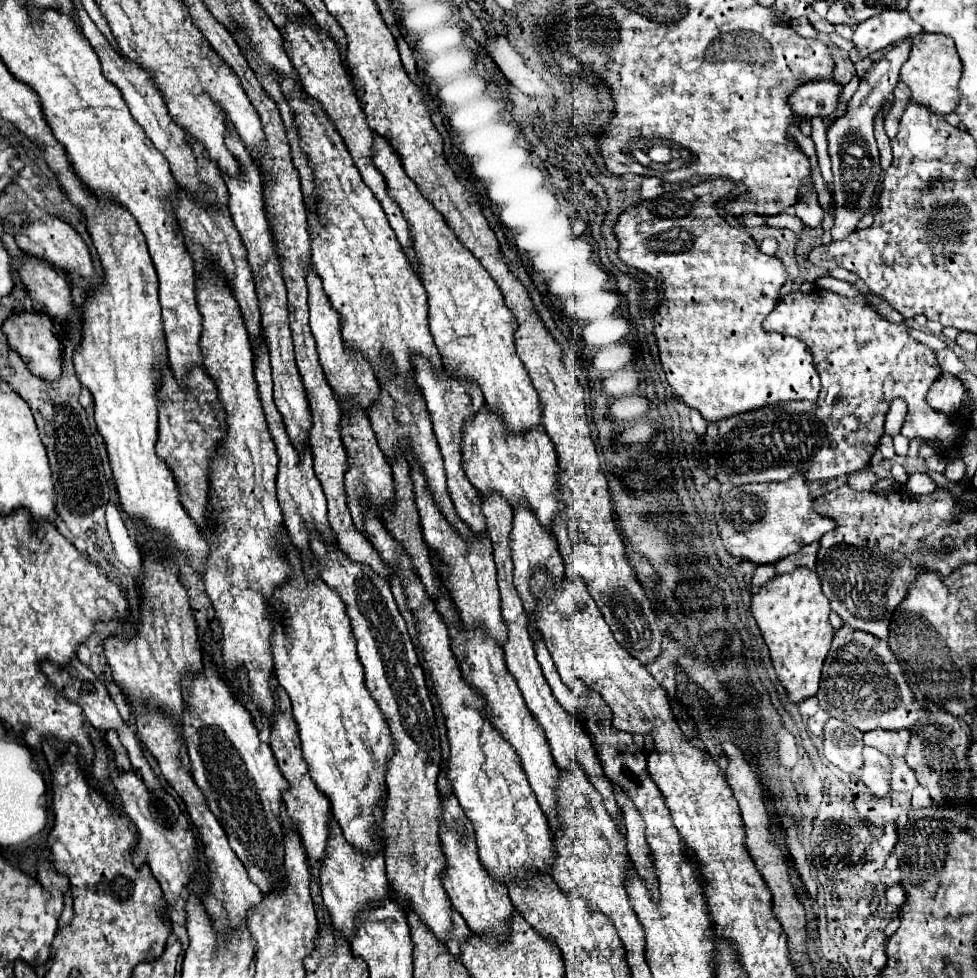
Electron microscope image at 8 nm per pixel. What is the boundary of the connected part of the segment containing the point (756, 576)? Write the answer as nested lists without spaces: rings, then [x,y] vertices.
[[[759,564],[753,572],[751,584],[753,586],[763,586],[767,580],[771,580],[775,576],[775,564]]]

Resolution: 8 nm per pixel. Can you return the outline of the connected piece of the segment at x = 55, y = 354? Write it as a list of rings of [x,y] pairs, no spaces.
[[[23,312],[23,314],[15,314],[11,318],[5,320],[3,324],[3,332],[9,340],[9,346],[13,348],[13,352],[17,352],[23,362],[27,364],[27,368],[39,376],[41,380],[47,380],[47,382],[55,382],[59,380],[61,376],[61,368],[63,368],[63,348],[61,348],[61,340],[59,336],[55,334],[57,328],[55,324],[51,322],[51,318],[47,318],[45,314],[37,314],[37,312]]]

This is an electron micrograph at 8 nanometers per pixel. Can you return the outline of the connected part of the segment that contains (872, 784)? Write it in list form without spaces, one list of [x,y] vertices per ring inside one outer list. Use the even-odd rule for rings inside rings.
[[[863,748],[865,768],[861,780],[875,796],[887,796],[891,790],[891,760],[875,748]]]

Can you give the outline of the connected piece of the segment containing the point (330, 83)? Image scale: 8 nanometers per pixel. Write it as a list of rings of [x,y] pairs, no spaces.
[[[291,18],[289,24],[287,24],[287,28],[285,28],[285,42],[283,44],[285,44],[285,50],[287,50],[289,58],[291,58],[293,68],[297,70],[297,74],[299,74],[299,78],[303,82],[305,92],[323,106],[325,114],[335,124],[335,130],[341,134],[347,150],[351,152],[353,162],[355,162],[355,166],[357,166],[363,182],[371,188],[371,192],[375,194],[375,198],[381,202],[381,206],[383,206],[383,210],[387,214],[387,220],[389,220],[393,232],[397,234],[399,244],[403,246],[403,250],[405,250],[405,254],[407,254],[407,258],[409,258],[409,262],[411,262],[411,266],[415,270],[415,274],[419,276],[421,274],[419,272],[421,270],[421,264],[417,260],[417,254],[413,252],[411,228],[409,228],[407,218],[403,216],[401,208],[391,200],[391,196],[387,192],[387,184],[385,184],[383,174],[373,164],[373,132],[371,132],[371,128],[365,122],[363,104],[359,102],[357,92],[355,92],[355,88],[349,82],[349,72],[341,64],[341,56],[339,56],[339,50],[335,46],[335,42],[325,32],[313,30],[311,26],[299,26],[299,22],[295,18]]]

